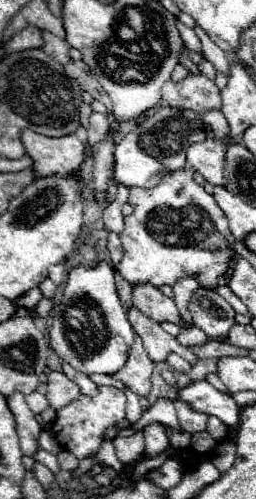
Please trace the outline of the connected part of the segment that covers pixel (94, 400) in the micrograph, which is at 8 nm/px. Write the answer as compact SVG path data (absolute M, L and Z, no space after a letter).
M98 387L98 393L88 397L80 395L78 399L70 401L66 407L56 411L56 421L52 425L54 437L62 445L62 449L74 453L78 459L94 455L102 445L102 435L108 427L112 427L116 421L126 417L126 395L118 387Z

